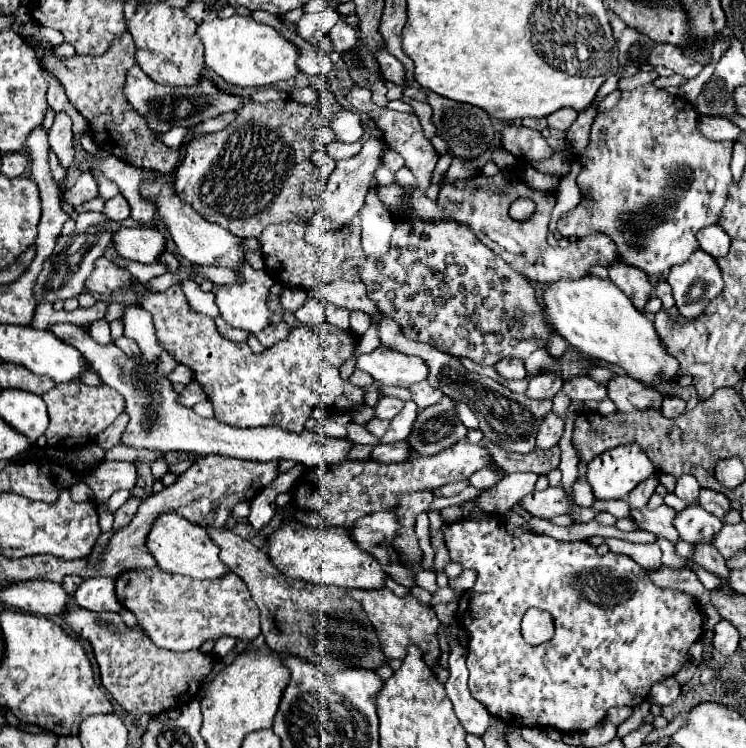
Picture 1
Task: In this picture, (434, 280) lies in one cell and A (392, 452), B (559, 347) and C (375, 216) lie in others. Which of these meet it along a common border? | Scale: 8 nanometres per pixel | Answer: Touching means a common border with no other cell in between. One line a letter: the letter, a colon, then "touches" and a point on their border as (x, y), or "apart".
A: apart
B: touches (546, 340)
C: touches (382, 254)

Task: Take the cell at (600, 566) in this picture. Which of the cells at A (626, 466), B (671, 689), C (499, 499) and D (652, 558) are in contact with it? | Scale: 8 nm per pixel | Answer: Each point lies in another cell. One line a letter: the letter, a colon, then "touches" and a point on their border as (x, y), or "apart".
A: apart
B: touches (655, 683)
C: touches (494, 513)
D: touches (629, 557)

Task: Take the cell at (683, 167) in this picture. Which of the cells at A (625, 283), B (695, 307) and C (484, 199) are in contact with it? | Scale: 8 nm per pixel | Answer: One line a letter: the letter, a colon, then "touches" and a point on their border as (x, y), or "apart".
A: touches (635, 267)
B: touches (681, 263)
C: touches (609, 238)

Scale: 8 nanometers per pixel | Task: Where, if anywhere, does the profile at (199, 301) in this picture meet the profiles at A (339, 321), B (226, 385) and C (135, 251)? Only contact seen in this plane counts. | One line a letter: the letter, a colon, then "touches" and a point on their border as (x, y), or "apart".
A: apart
B: touches (190, 306)
C: apart

